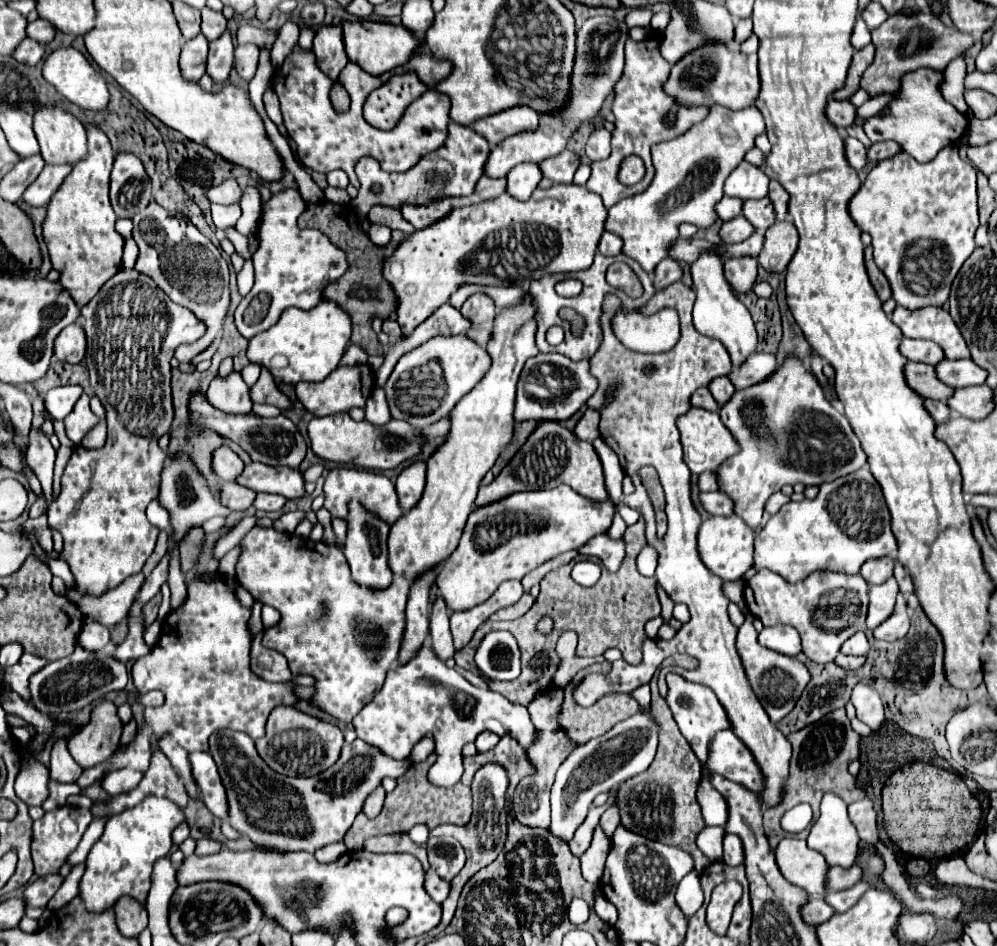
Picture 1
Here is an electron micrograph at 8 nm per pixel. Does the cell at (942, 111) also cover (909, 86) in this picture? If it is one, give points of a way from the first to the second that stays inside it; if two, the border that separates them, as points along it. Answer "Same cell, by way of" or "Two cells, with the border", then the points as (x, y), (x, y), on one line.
Same cell, by way of (926, 98)

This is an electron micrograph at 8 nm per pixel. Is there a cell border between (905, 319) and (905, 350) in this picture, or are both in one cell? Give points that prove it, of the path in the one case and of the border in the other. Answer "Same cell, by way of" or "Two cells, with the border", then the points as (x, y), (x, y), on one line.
Two cells, with the border (903, 337), (911, 339), (929, 340), (935, 342), (936, 344), (938, 344), (940, 348), (942, 348), (945, 357)

